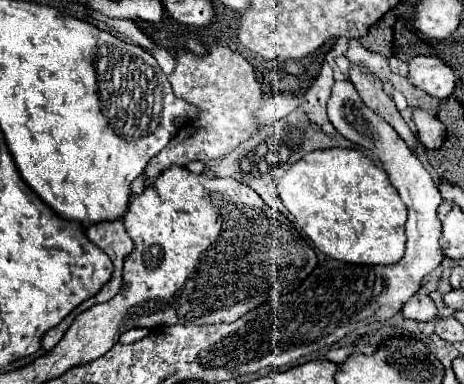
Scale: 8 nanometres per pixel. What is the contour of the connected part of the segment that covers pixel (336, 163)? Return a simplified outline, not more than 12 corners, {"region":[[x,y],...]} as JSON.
{"region":[[357,149],[303,155],[277,191],[323,255],[391,265],[407,209]]}

